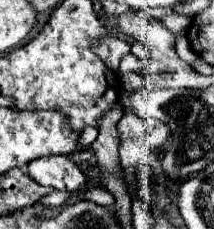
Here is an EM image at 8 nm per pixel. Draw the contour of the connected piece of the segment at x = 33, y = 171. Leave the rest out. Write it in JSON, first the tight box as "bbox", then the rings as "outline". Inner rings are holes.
{"bbox":[25,157,85,191],"outline":[[[41,157],[41,161],[33,161],[25,171],[41,185],[55,187],[59,191],[77,191],[85,185],[85,175],[69,157]]]}

